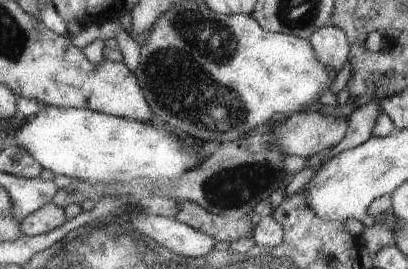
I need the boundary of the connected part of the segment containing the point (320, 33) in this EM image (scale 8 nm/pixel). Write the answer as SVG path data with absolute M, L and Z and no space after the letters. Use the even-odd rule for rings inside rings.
M331 23L316 29L309 40L313 42L317 57L332 69L340 71L349 61L350 43L347 35Z

